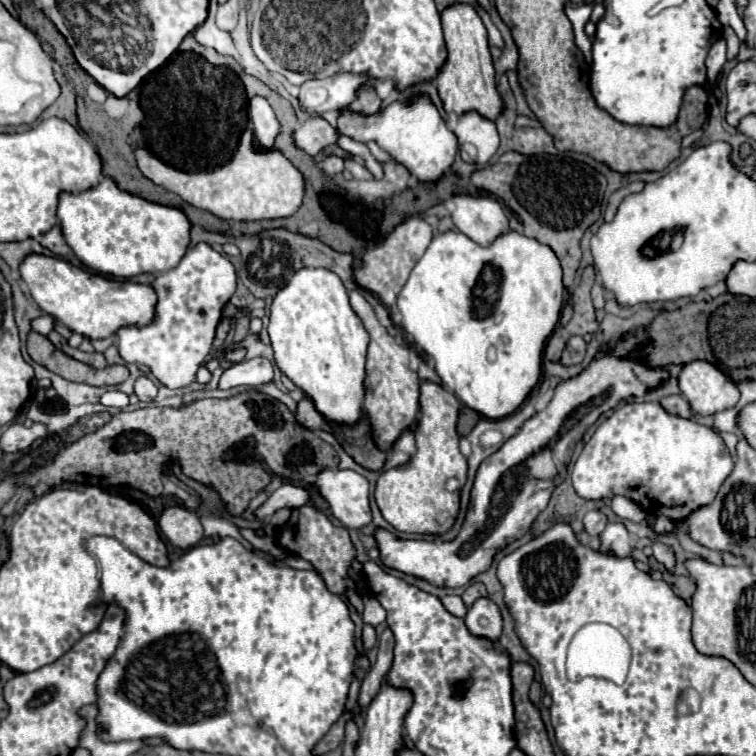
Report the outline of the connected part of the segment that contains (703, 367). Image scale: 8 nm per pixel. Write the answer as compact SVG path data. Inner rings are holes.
M709 361L687 363L679 375L679 387L697 415L733 409L741 397L737 383Z

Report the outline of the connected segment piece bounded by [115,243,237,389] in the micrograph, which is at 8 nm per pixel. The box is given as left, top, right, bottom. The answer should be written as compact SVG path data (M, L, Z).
M197 243L187 249L175 269L161 273L153 287L159 297L155 323L151 327L119 329L115 345L125 363L147 365L165 387L181 389L195 381L197 369L211 351L221 311L237 287L235 267L207 243Z

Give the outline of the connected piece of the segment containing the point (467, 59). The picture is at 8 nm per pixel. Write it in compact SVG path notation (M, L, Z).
M453 5L441 13L445 43L449 49L449 57L435 77L437 91L441 89L441 101L447 113L463 115L467 111L477 111L489 121L497 121L503 113L505 103L497 91L495 69L491 63L491 53L487 45L487 29L481 23L477 11L469 5Z

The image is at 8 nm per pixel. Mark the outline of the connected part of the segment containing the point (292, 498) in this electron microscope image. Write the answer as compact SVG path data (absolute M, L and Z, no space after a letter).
M285 483L273 495L269 495L269 499L261 507L255 509L255 517L257 519L265 519L265 517L271 517L281 507L297 509L297 507L303 507L307 503L309 503L309 493L303 487Z

